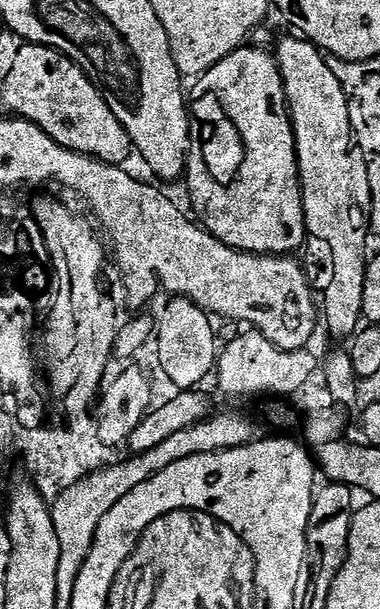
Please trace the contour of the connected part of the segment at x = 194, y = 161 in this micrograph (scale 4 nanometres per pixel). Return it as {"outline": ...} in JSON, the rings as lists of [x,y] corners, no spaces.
{"outline":[[[241,46],[235,52],[222,58],[210,71],[195,81],[196,89],[190,92],[190,120],[192,125],[192,146],[188,149],[186,181],[188,192],[192,195],[192,204],[196,207],[195,215],[202,221],[208,233],[217,236],[224,244],[240,252],[255,252],[263,256],[282,256],[296,254],[308,236],[308,223],[304,217],[304,189],[300,186],[300,163],[296,157],[296,132],[292,129],[290,109],[284,95],[284,79],[280,65],[271,51],[263,52],[260,48]]]}

